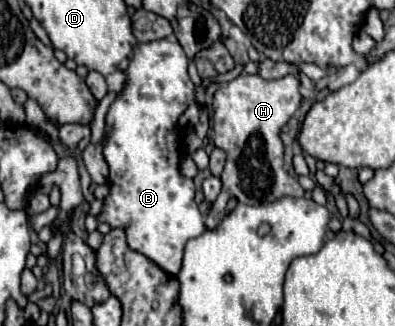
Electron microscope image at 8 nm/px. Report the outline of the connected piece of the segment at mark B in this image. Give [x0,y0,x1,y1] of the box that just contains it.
[97,38,207,276]

